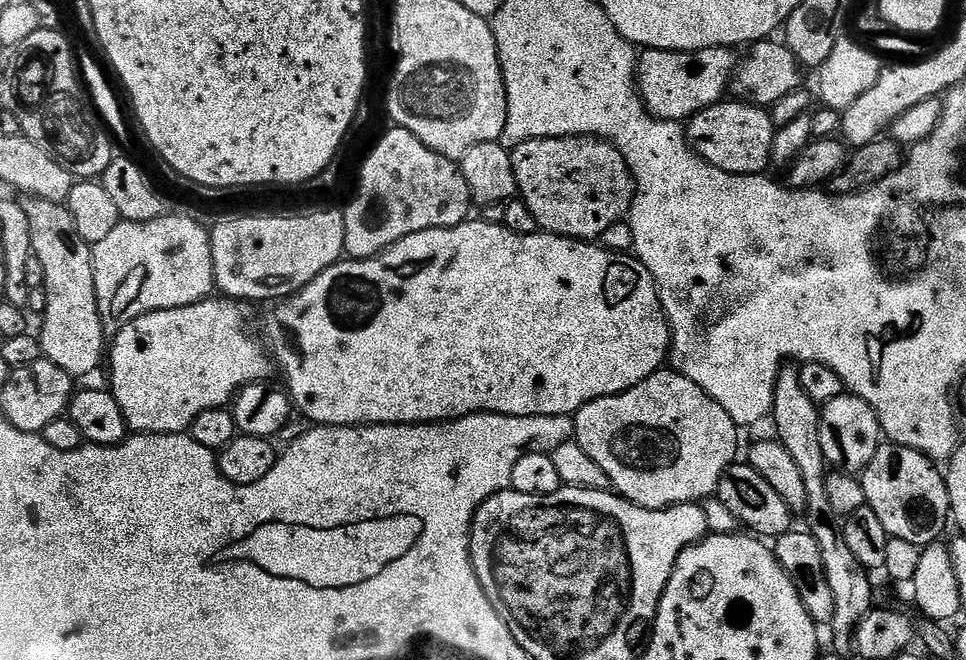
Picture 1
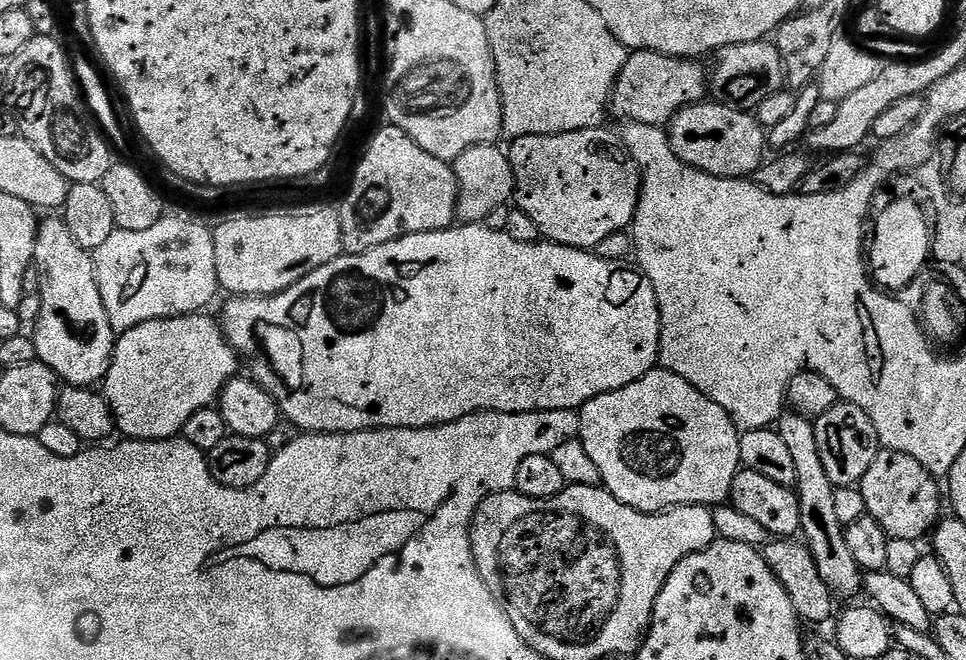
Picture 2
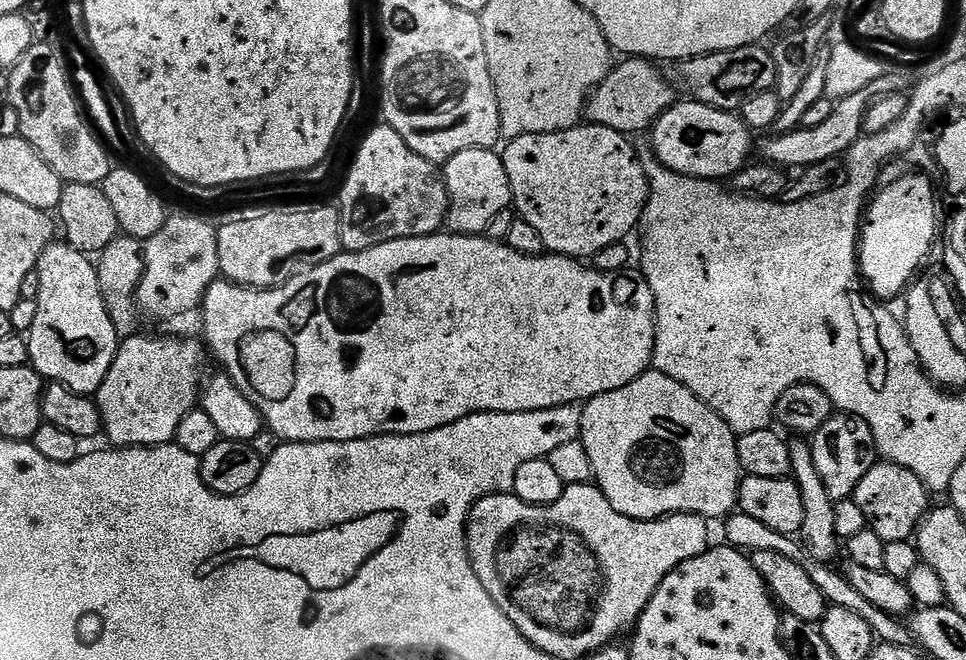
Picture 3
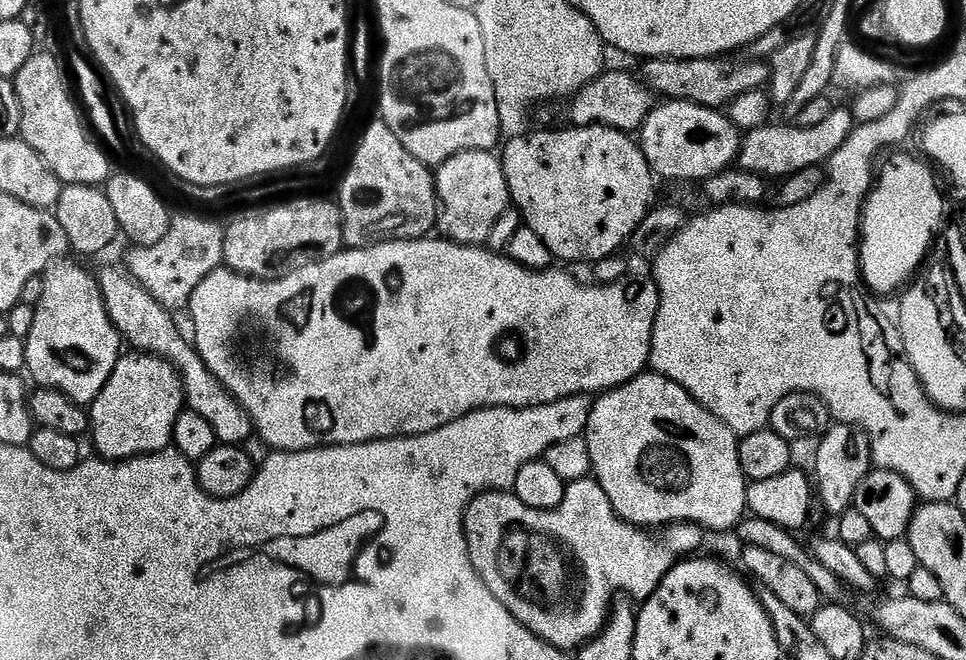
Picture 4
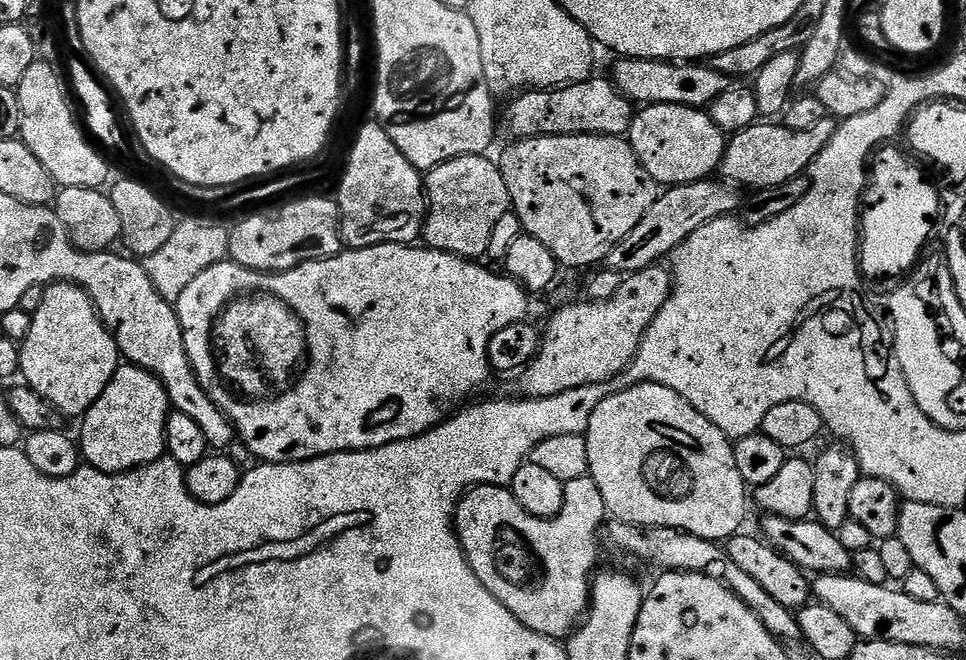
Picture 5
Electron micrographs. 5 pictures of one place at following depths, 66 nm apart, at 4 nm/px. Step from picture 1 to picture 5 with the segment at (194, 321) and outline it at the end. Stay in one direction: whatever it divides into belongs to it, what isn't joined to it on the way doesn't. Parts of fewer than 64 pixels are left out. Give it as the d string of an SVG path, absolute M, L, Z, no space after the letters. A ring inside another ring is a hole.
M121 363L116 373L110 378L106 390L90 406L90 410L84 413L80 424L80 436L78 443L83 463L89 468L97 468L103 472L129 472L135 468L141 468L143 464L149 464L160 460L166 455L166 422L170 405L168 395L162 386L162 382L153 372L147 372L137 364Z

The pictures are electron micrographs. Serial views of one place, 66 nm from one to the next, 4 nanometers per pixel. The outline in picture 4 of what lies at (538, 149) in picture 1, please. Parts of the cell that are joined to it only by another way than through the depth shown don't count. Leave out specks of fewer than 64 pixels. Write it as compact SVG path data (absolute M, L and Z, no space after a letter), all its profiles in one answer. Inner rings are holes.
M604 124L567 127L556 128L553 132L532 130L525 135L511 137L503 145L502 163L508 195L524 217L525 225L534 230L546 246L550 246L557 261L569 260L572 264L594 266L602 258L617 255L620 247L631 241L638 226L657 203L658 180L646 162L644 151L629 133L607 128Z

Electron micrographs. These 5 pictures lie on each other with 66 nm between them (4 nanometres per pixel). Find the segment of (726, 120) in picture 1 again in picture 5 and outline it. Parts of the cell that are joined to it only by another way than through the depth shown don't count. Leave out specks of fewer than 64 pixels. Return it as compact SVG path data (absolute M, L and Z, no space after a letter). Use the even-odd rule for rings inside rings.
M673 104L641 107L633 115L626 139L646 174L661 186L709 179L719 169L726 147L726 134L705 109Z

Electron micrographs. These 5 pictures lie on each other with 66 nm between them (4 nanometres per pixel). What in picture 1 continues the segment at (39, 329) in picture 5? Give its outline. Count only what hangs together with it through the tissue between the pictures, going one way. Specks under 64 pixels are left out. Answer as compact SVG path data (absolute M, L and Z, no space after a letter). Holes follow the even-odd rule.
M28 198L22 207L30 230L32 254L42 262L44 275L46 310L42 313L44 325L38 331L43 359L62 366L74 378L88 376L106 360L106 333L94 290L92 249L78 234L74 218L70 218L64 204Z

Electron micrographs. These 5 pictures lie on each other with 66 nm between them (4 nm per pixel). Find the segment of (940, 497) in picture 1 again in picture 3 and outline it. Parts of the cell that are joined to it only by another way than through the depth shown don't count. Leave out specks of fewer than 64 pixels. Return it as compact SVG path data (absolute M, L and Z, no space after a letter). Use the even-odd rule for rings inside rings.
M878 462L869 470L866 478L858 482L854 499L858 510L862 510L868 527L874 534L878 534L878 538L882 538L885 544L912 540L921 520L930 511L930 493L928 487L918 478L918 474L906 470L906 466L887 462Z

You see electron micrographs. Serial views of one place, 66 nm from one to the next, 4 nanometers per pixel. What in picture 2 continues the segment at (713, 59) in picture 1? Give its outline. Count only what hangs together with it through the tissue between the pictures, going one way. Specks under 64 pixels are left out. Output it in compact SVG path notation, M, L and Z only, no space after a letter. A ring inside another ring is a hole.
M650 50L633 51L612 85L611 115L613 112L620 122L655 128L671 124L680 109L699 104L709 95L710 72L700 64L703 63L696 58L667 56Z

